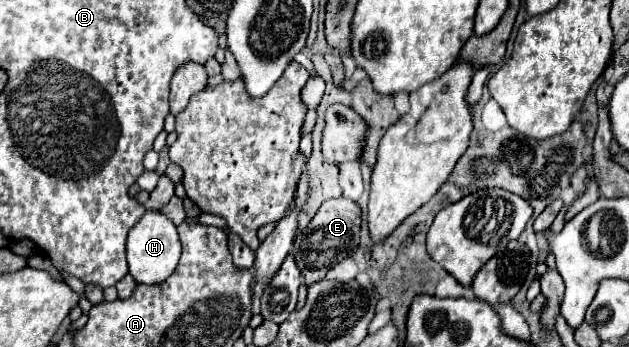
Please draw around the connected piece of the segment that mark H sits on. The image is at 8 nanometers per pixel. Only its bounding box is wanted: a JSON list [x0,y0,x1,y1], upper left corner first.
[126,211,180,285]

